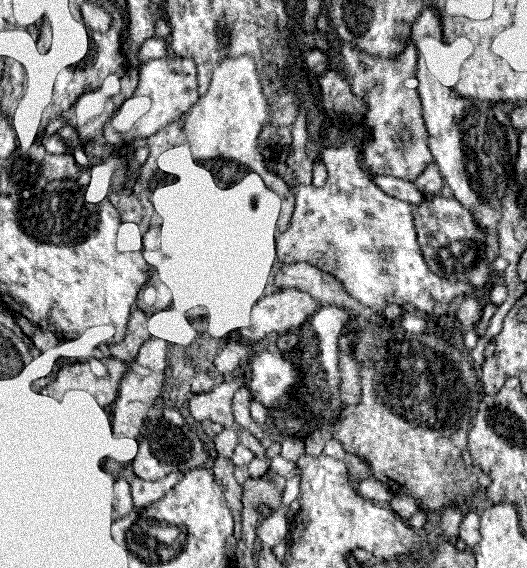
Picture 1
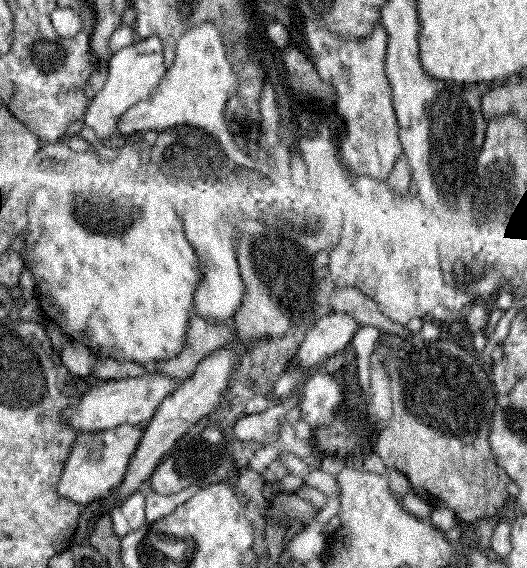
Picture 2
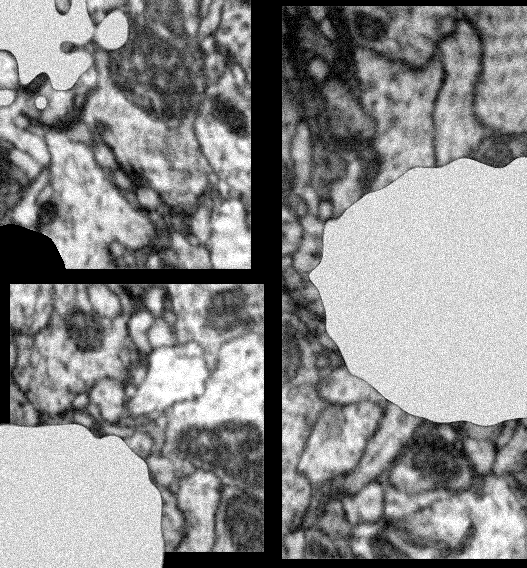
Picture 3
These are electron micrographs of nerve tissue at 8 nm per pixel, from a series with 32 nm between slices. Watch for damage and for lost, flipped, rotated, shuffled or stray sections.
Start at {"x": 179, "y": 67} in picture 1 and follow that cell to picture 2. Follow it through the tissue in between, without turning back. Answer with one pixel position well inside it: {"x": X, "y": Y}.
{"x": 135, "y": 72}

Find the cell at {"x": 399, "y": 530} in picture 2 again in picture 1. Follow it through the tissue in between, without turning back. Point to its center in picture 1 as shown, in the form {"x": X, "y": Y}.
{"x": 331, "y": 520}

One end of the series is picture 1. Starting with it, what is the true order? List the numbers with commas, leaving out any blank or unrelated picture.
1, 2, 3

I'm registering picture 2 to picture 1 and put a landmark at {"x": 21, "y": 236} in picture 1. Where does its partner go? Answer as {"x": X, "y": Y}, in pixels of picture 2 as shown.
{"x": 74, "y": 224}

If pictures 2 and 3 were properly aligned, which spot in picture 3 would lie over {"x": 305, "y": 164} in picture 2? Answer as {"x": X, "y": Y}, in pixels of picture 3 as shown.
{"x": 330, "y": 201}

